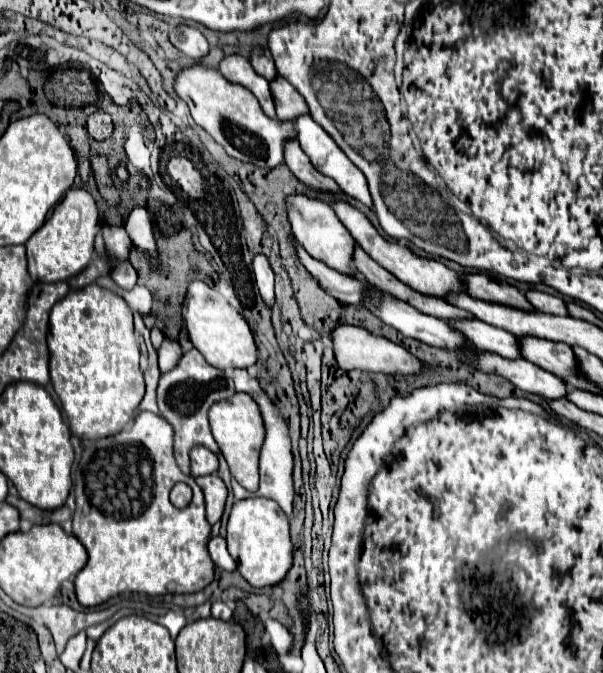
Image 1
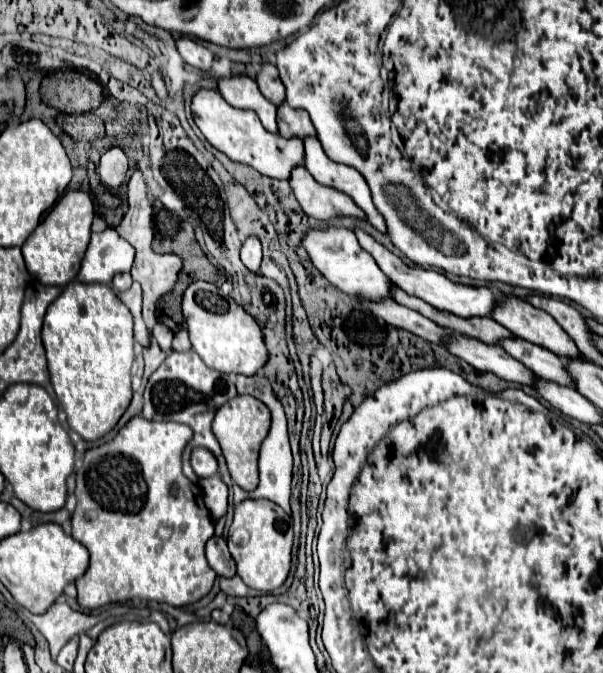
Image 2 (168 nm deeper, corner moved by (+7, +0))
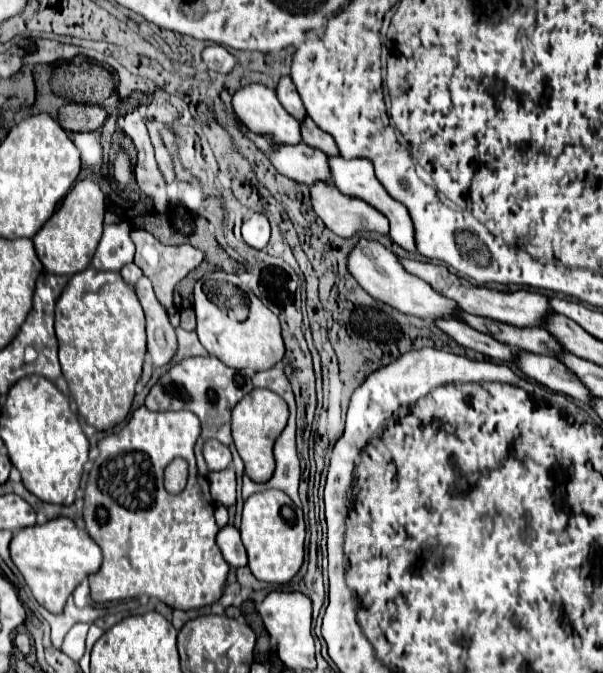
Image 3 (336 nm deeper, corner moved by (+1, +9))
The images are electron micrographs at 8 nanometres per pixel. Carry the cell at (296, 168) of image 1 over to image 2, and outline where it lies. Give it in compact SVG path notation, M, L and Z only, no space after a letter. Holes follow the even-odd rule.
M303 166L291 172L289 184L307 216L317 220L329 220L333 216L357 216L365 218L363 210L343 192L319 184Z

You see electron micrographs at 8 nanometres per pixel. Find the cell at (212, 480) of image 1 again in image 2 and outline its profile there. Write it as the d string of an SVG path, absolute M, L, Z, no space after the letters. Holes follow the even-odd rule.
M211 476L205 480L199 480L199 486L203 488L203 500L207 510L213 518L221 518L227 512L227 486L219 476Z

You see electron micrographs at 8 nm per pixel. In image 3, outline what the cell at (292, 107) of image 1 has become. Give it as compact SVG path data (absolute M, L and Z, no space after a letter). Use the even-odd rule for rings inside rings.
M305 119L301 123L301 135L303 135L303 141L315 149L321 149L325 151L325 155L339 155L337 147L335 147L335 141L331 139L331 135L327 135L325 131L321 131L313 119Z

